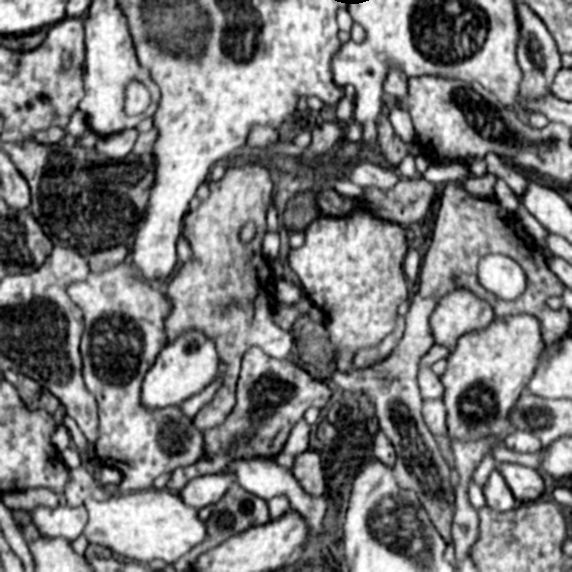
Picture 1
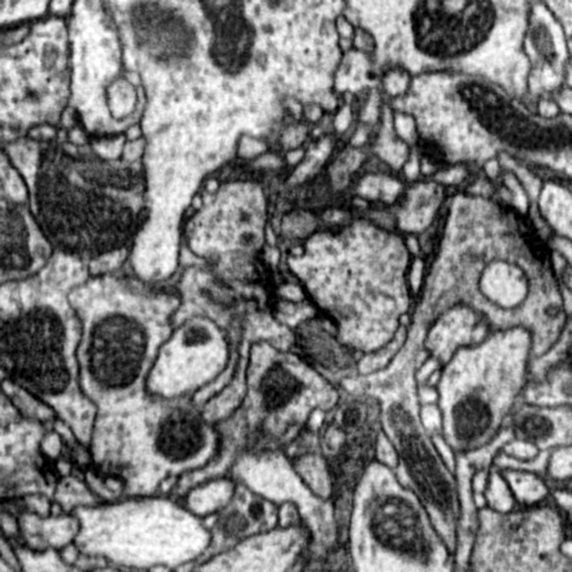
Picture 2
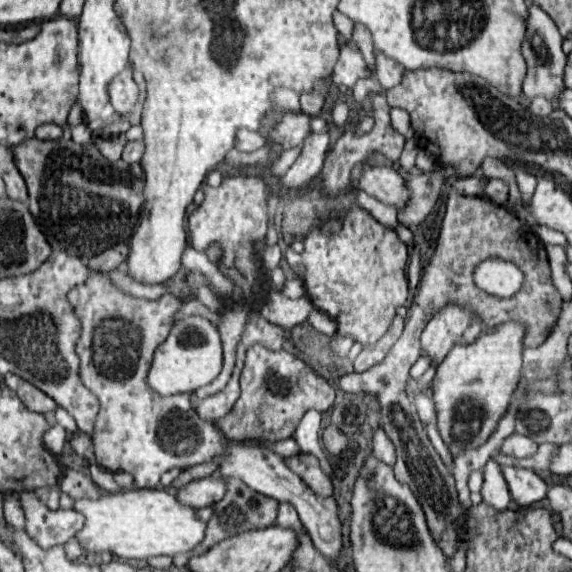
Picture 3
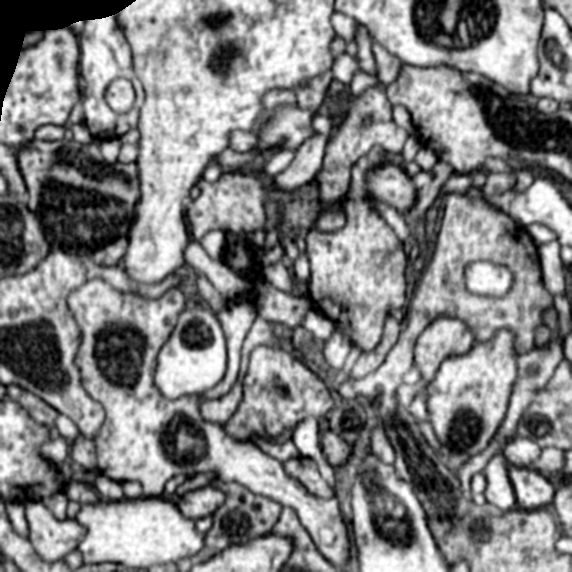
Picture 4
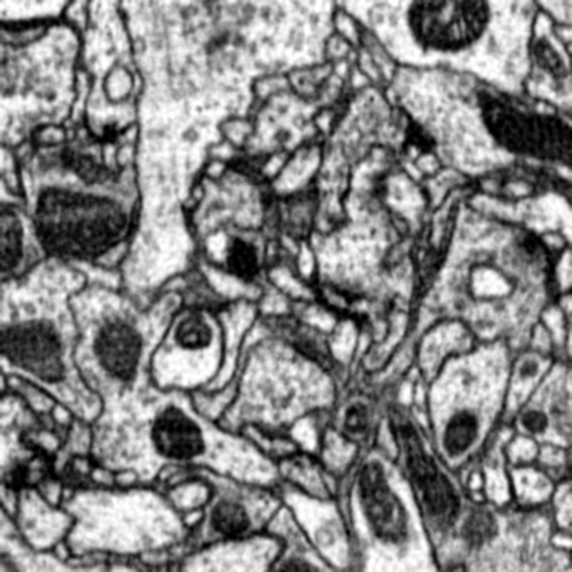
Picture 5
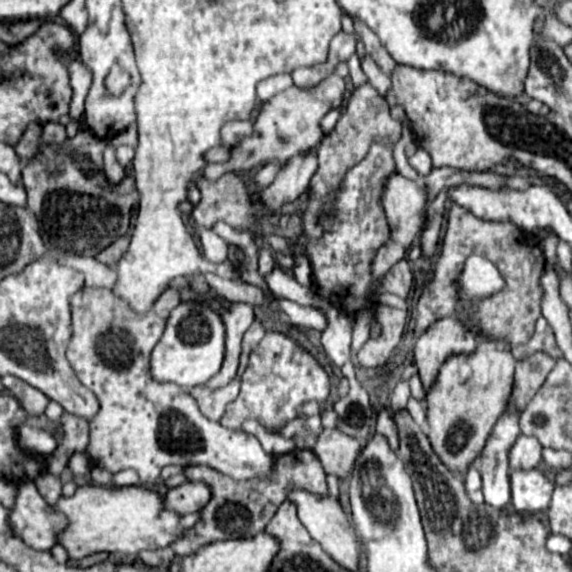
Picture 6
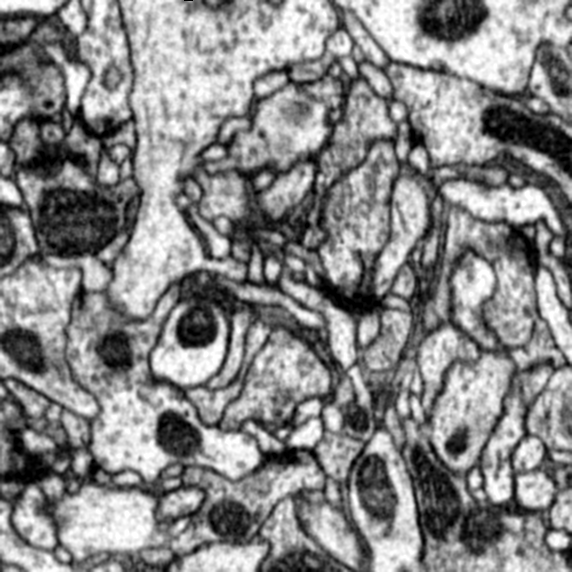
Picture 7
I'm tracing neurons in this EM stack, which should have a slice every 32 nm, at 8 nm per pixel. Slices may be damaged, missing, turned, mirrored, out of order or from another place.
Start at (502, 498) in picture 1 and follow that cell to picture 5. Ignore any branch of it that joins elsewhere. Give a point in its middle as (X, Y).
(495, 466)

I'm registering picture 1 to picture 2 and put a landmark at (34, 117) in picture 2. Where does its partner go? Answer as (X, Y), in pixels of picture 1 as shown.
(45, 120)

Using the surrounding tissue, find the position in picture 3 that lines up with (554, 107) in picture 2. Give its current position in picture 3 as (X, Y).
(548, 106)

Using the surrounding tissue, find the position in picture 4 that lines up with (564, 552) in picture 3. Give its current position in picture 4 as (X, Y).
(570, 553)

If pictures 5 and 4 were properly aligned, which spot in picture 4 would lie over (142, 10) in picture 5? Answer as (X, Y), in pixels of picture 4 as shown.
(144, 25)

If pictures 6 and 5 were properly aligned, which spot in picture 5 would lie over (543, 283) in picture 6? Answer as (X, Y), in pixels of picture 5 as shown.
(544, 289)

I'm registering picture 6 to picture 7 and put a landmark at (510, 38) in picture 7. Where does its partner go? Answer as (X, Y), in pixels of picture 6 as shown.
(506, 40)

